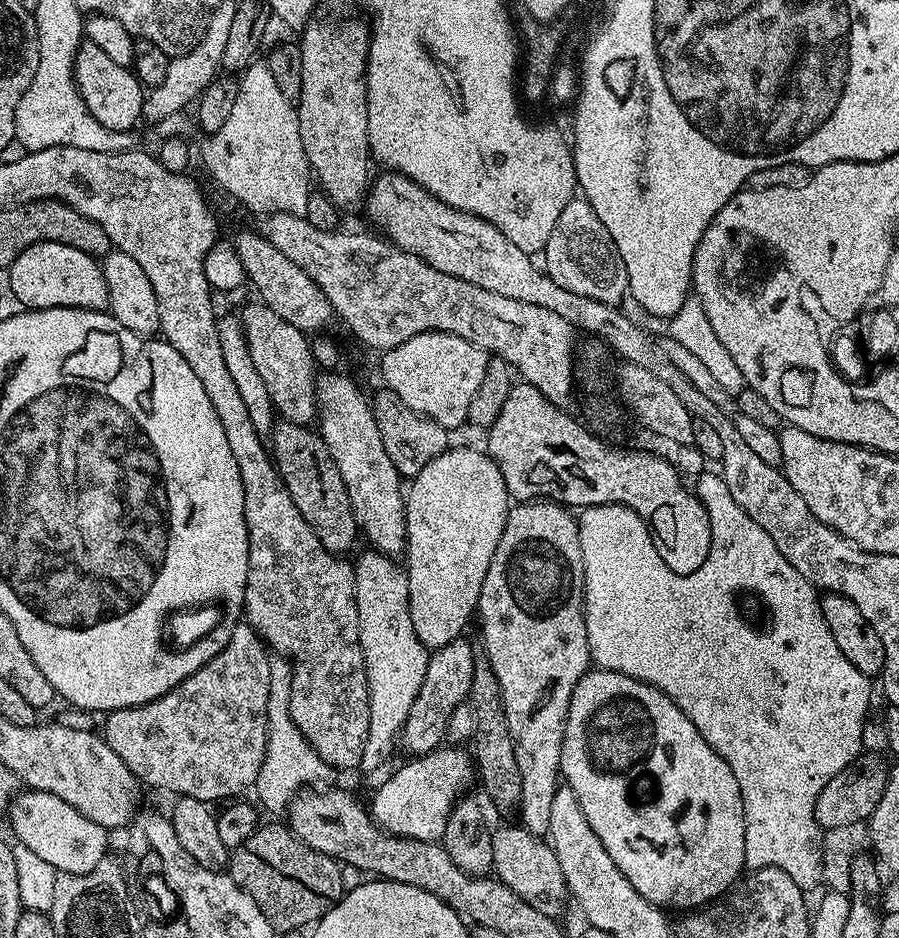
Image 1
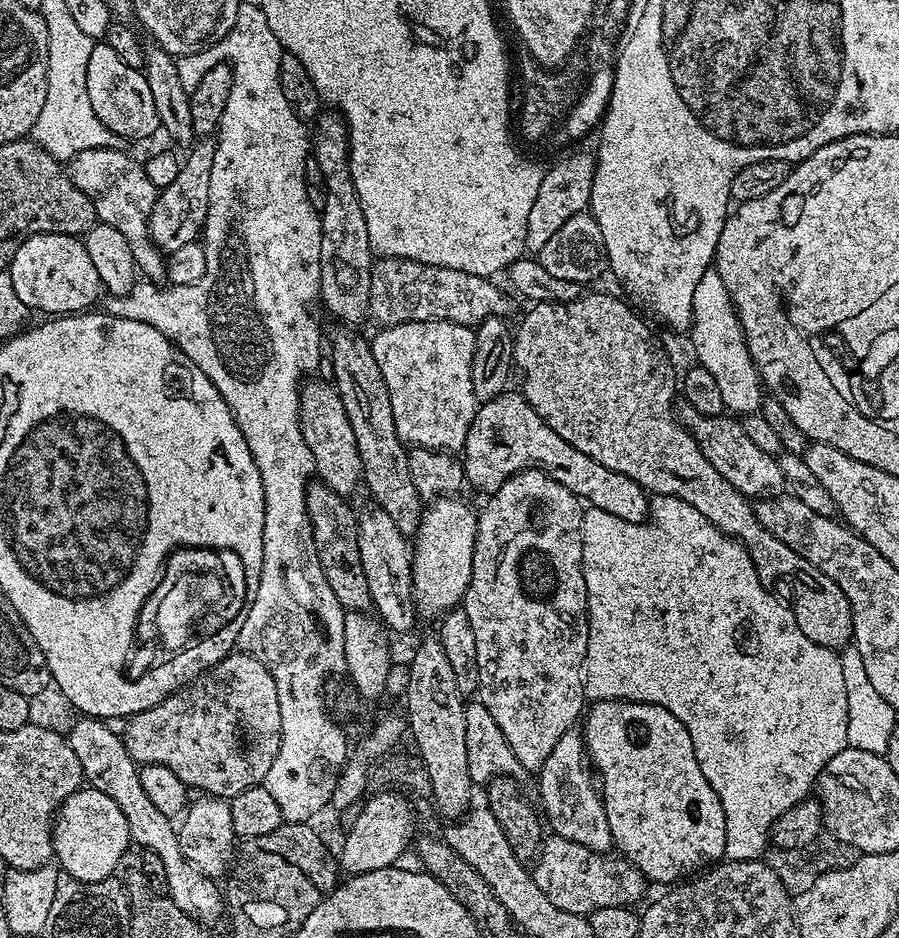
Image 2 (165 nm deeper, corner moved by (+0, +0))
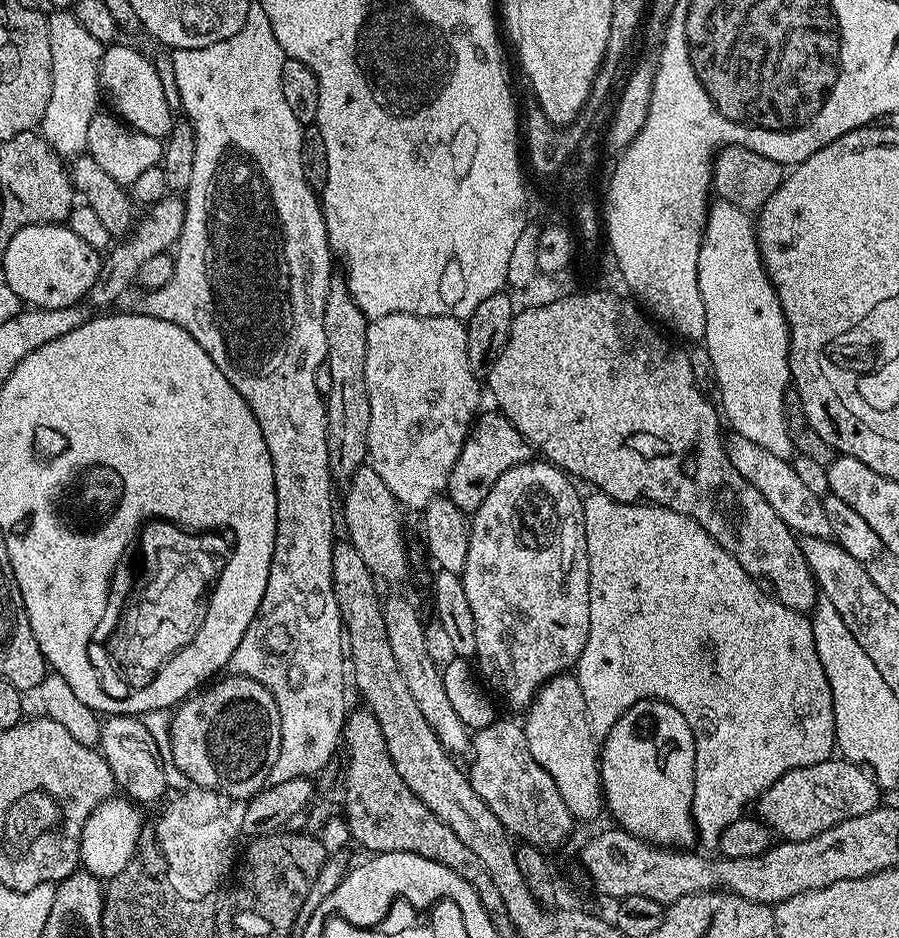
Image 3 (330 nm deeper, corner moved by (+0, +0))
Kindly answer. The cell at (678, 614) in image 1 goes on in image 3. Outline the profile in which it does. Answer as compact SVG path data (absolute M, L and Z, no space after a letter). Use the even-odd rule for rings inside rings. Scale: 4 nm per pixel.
M593 491L591 495L583 497L590 594L590 634L586 638L586 646L582 650L580 661L576 663L574 669L578 686L582 686L582 698L586 698L586 722L590 722L590 734L596 741L604 741L610 734L614 722L618 722L618 718L626 714L630 706L643 700L661 700L674 706L674 710L678 710L678 714L686 718L694 738L696 773L692 817L696 823L696 838L701 849L719 849L722 830L726 830L730 822L745 815L749 811L748 804L755 805L760 795L770 790L770 786L774 786L774 782L778 782L782 774L833 759L836 748L834 702L830 694L830 682L826 682L826 670L822 670L822 662L818 662L812 621L805 613L790 610L781 600L777 600L775 595L765 591L752 573L742 570L738 561L726 549L718 546L716 539L706 529L698 526L698 522L694 522L686 514L678 514L669 508L647 502L623 504L604 492Z

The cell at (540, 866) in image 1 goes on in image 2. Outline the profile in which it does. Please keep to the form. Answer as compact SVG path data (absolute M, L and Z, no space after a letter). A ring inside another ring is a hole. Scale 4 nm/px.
M555 834L545 835L530 871L542 894L546 894L558 910L579 916L589 916L594 910L602 910L606 906L636 906L643 898L644 891L650 888L649 881L627 860L595 852L578 842L570 842L570 838Z

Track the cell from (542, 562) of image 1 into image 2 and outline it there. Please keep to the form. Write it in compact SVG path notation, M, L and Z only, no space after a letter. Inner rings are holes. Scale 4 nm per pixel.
M531 468L525 472L514 474L496 492L487 497L484 509L479 509L476 518L476 541L474 542L474 562L470 574L470 586L466 590L462 607L466 618L470 618L470 627L474 629L474 650L478 650L478 703L490 710L494 722L498 722L498 730L510 742L510 750L514 750L514 758L518 758L521 769L525 773L539 773L540 767L550 758L550 750L554 750L558 738L562 734L573 731L586 708L584 698L584 655L588 645L588 595L586 594L586 578L582 570L582 518L584 508L582 500L570 490L544 472Z

